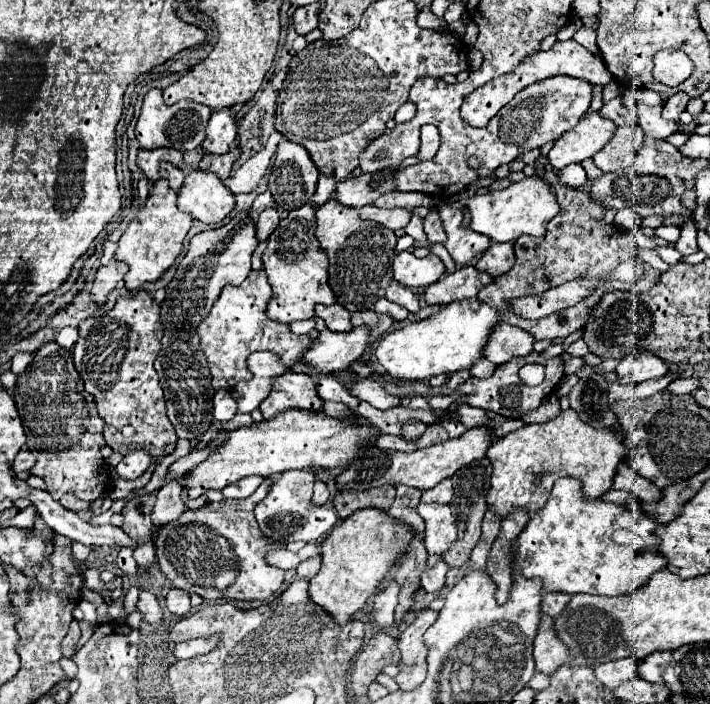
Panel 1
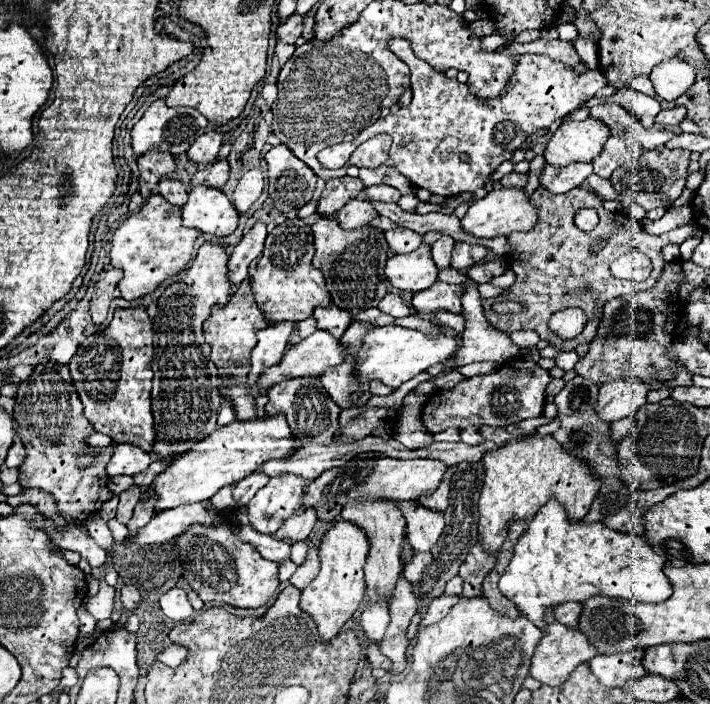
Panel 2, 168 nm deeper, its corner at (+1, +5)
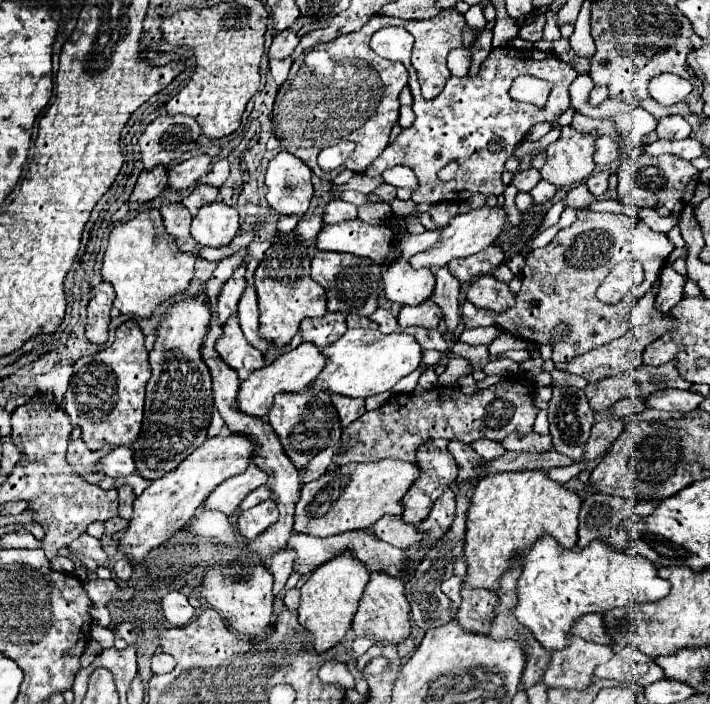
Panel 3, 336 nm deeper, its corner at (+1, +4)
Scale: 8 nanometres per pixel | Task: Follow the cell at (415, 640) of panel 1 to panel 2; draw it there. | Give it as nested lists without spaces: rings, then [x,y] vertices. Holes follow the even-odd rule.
[[[439,596],[431,602],[431,606],[427,608],[425,612],[425,618],[421,620],[421,628],[427,626],[427,624],[433,624],[433,622],[439,622],[441,618],[447,616],[447,612],[457,604],[459,596]]]

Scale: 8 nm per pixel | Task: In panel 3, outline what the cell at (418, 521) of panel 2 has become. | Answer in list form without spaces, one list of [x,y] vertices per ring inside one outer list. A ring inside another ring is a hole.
[[[381,517],[373,525],[373,533],[377,539],[391,543],[393,547],[399,549],[419,545],[423,539],[429,537],[429,533],[421,533],[417,525],[403,521],[403,517]]]

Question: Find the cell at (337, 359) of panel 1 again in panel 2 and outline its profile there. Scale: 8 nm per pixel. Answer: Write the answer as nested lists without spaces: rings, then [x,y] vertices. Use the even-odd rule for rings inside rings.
[[[315,330],[309,338],[291,346],[277,366],[265,368],[261,380],[257,380],[257,392],[267,394],[269,388],[281,380],[301,378],[301,376],[321,376],[329,366],[337,366],[345,360],[345,352],[339,340],[333,340],[329,332]]]

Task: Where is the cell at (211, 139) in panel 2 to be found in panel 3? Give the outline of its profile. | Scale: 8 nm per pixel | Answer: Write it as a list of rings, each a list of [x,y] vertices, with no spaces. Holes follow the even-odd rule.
[[[199,155],[191,157],[175,167],[169,169],[169,187],[173,189],[185,189],[193,183],[197,183],[201,177],[205,177],[211,169],[211,157],[209,155]]]

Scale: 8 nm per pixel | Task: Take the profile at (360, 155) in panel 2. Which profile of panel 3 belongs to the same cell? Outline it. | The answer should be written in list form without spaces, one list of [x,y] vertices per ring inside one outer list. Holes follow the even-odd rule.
[[[445,9],[437,17],[423,21],[415,21],[415,19],[407,21],[407,19],[377,13],[359,31],[341,35],[331,43],[317,45],[309,53],[305,51],[299,59],[295,59],[287,81],[279,87],[273,105],[275,137],[279,139],[281,149],[293,153],[303,163],[307,163],[319,179],[331,181],[341,169],[363,173],[389,145],[389,131],[399,113],[399,93],[405,87],[407,75],[401,63],[381,59],[377,53],[373,53],[369,41],[371,35],[381,27],[401,25],[401,23],[407,31],[413,33],[415,39],[431,41],[431,55],[441,55],[441,61],[445,63],[445,77],[441,79],[441,83],[447,83],[447,79],[451,77],[451,71],[447,69],[447,55],[451,49],[465,47],[463,31],[467,29],[467,21],[457,9]],[[413,25],[429,25],[429,33]],[[341,141],[355,141],[357,143],[355,151],[341,165],[341,169],[333,173],[323,173],[315,161],[319,151],[337,145]]]

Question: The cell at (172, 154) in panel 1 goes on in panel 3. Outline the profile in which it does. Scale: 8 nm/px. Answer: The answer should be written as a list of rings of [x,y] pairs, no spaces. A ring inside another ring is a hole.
[[[157,165],[157,169],[143,171],[137,179],[137,185],[129,198],[129,211],[139,210],[145,201],[155,199],[167,187],[167,169],[165,165]]]

